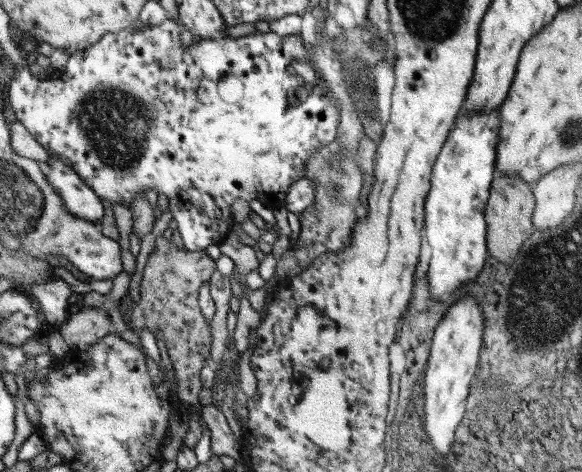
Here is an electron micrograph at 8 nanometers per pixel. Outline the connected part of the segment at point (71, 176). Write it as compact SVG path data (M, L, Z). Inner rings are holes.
M48 151L48 161L37 161L52 192L61 198L65 209L75 217L99 226L102 217L102 200L87 188L81 178L58 155Z

